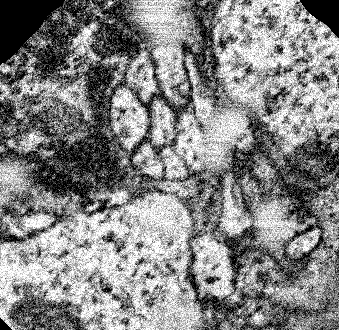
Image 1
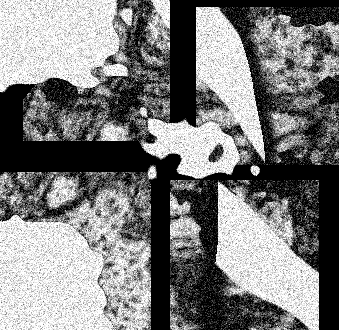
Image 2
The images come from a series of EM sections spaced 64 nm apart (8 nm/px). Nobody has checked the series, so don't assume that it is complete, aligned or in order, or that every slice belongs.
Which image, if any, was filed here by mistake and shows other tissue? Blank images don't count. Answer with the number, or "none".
none

